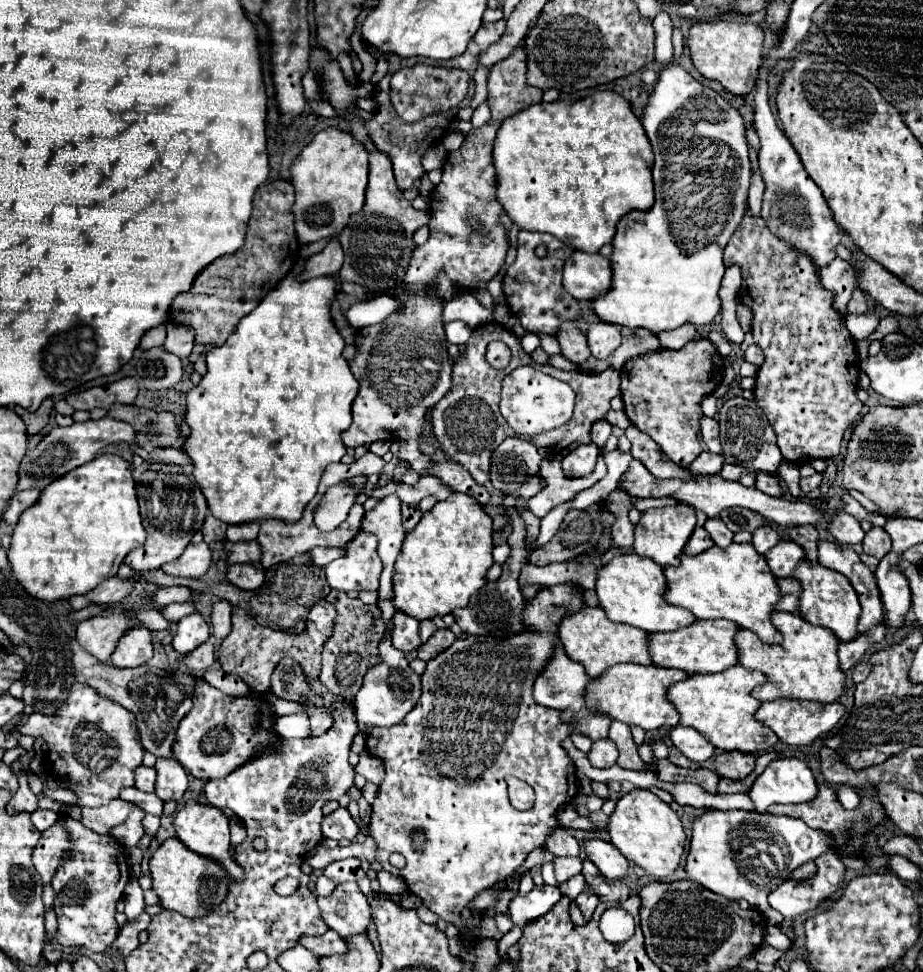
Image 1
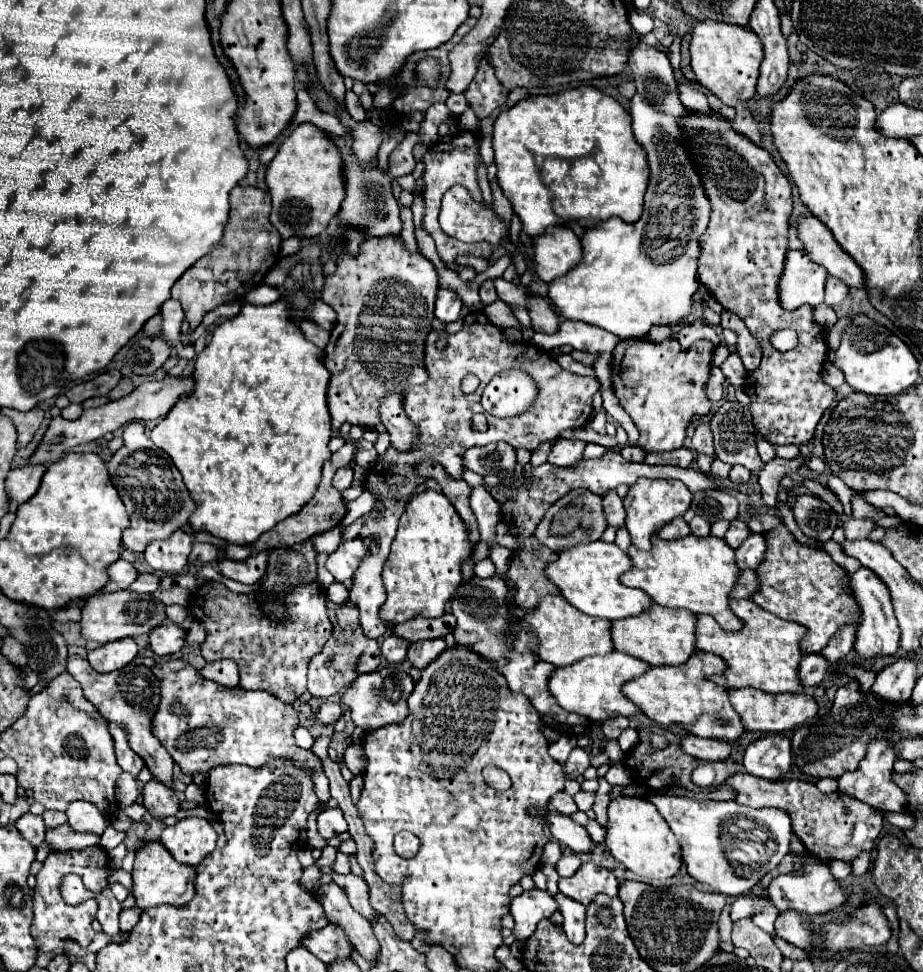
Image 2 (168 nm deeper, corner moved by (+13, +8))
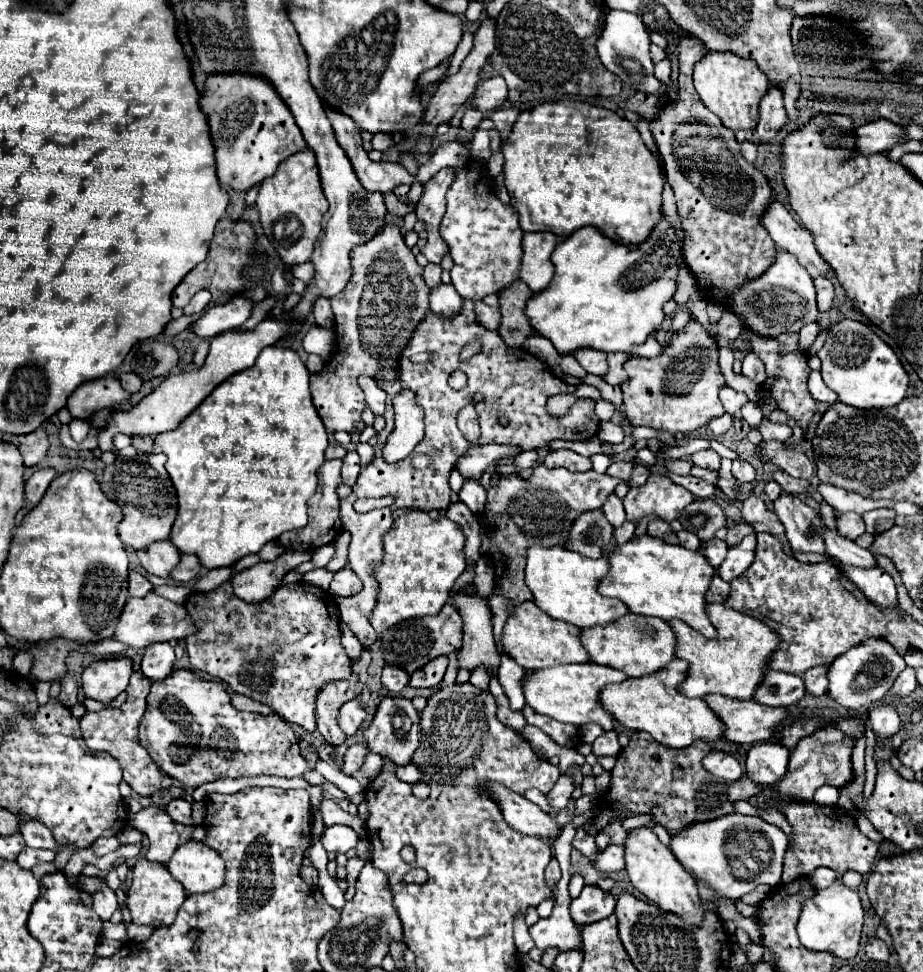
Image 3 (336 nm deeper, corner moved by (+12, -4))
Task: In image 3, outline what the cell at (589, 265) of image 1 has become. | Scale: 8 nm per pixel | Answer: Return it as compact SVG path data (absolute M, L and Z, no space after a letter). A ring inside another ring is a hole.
M535 232L523 236L523 260L519 278L533 290L541 292L553 278L553 264L549 254L557 246L557 236L551 232Z

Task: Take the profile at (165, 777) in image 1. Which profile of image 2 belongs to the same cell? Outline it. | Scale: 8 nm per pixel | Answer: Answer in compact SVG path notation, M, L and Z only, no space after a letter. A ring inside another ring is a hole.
M152 778L150 782L144 784L144 806L150 814L154 814L156 818L164 818L170 814L178 812L178 798L174 794L172 788L168 788L166 784L160 784L160 780Z

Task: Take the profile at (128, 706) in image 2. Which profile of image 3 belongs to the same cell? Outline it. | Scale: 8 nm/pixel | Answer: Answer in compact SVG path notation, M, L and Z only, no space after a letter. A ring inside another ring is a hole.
M171 800L167 804L167 814L171 816L173 822L183 824L183 826L197 826L191 818L191 804L187 800Z

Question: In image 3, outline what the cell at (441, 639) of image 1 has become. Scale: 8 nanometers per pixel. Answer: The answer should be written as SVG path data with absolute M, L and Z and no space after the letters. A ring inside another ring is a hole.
M439 656L437 660L431 660L419 672L411 674L409 686L413 686L413 688L433 688L433 686L439 686L439 682L443 680L443 674L447 670L447 664L449 664L447 656Z

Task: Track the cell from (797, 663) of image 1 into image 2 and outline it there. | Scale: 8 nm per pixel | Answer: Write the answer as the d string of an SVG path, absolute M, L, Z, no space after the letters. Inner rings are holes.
M732 600L730 608L734 614L744 620L744 628L740 632L726 632L722 630L716 620L708 614L698 616L698 628L696 628L696 646L700 650L714 652L722 656L728 664L728 670L720 676L712 676L716 684L724 688L760 688L764 692L804 692L800 682L800 640L806 634L806 628L796 622L782 620L774 616L772 612L760 608L752 600Z

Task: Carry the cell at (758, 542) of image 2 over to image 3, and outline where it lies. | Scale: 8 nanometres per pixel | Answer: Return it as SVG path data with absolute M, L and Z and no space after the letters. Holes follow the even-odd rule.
M749 534L737 546L729 548L727 558L719 566L719 576L725 582L731 582L733 578L741 576L741 572L745 572L745 568L751 566L753 558L755 558L755 534Z

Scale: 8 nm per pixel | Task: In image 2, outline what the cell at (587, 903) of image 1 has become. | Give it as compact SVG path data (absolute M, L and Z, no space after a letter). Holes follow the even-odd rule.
M558 892L554 896L554 900L560 904L560 912L564 916L564 932L568 936L568 940L574 942L574 944L580 944L584 940L586 906L580 904L578 900L572 900L572 898L564 896L562 892Z

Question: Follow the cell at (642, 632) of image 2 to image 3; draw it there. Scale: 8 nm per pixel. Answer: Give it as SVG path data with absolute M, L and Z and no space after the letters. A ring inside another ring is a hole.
M627 614L627 616L621 616L621 620L613 620L613 624L603 624L601 628L581 628L579 638L591 662L621 670L631 678L655 674L675 658L673 630L661 618Z

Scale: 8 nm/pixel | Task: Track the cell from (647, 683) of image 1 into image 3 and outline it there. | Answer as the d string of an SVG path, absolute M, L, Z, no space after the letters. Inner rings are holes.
M591 662L567 664L567 666L553 666L553 668L541 668L541 670L531 672L523 680L523 694L525 694L527 704L539 714L545 714L559 722L567 722L575 726L597 722L603 726L603 730L611 730L615 720L599 704L599 690L605 684L615 684L623 680L627 680L627 676L615 668L607 668L607 666L599 666Z

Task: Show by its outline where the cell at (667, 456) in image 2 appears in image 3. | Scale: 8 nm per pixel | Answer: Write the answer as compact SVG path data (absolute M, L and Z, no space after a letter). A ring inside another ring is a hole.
M635 462L635 468L633 468L633 476L627 480L627 486L643 486L649 478L649 468Z

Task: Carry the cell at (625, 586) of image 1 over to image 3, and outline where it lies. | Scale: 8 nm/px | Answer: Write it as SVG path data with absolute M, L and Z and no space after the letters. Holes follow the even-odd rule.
M531 546L527 550L525 584L533 594L533 604L537 604L551 618L575 624L577 628L607 624L629 612L621 600L605 598L597 592L597 584L607 572L609 564L605 556L593 560L563 546Z

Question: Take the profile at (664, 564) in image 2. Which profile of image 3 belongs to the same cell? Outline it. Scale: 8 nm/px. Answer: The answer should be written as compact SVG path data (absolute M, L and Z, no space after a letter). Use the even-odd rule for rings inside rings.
M635 536L625 544L615 544L607 552L609 574L601 578L601 596L621 600L629 612L643 616L657 616L663 620L685 620L693 630L707 638L715 638L717 630L705 612L705 592L713 578L713 566L707 564L701 552L691 552L683 546L671 546L661 538Z

